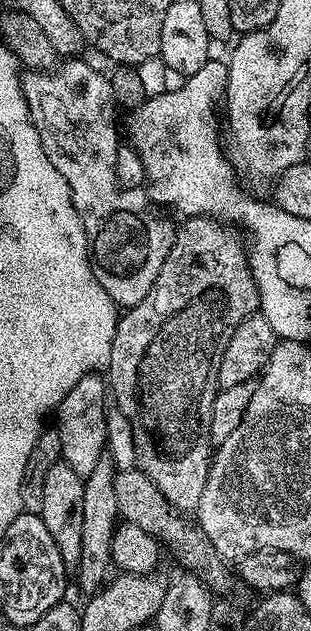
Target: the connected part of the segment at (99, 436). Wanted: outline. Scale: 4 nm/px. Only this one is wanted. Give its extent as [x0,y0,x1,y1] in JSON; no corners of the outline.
[57,373,109,477]

